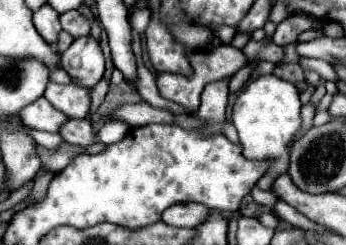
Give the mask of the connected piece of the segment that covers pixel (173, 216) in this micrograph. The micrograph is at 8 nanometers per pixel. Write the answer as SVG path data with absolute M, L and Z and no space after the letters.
M179 203L163 213L163 221L173 227L197 227L209 217L209 209L199 203Z

